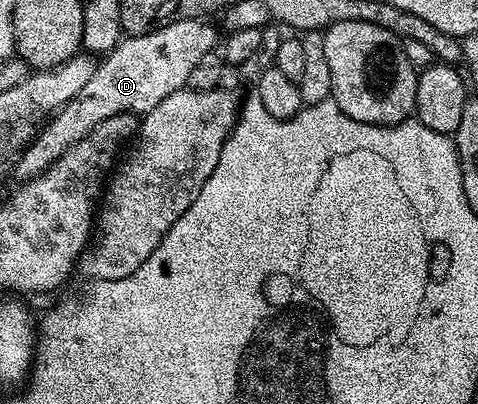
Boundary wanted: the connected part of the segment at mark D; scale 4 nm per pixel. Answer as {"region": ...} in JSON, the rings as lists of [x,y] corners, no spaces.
{"region":[[[200,18],[173,20],[153,32],[121,39],[116,49],[97,63],[90,82],[41,127],[20,152],[20,161],[16,164],[17,181],[41,176],[59,156],[66,154],[70,146],[88,136],[94,126],[106,122],[111,116],[154,110],[162,98],[170,98],[170,94],[187,85],[190,70],[194,70],[198,58],[216,47],[215,30]]]}

